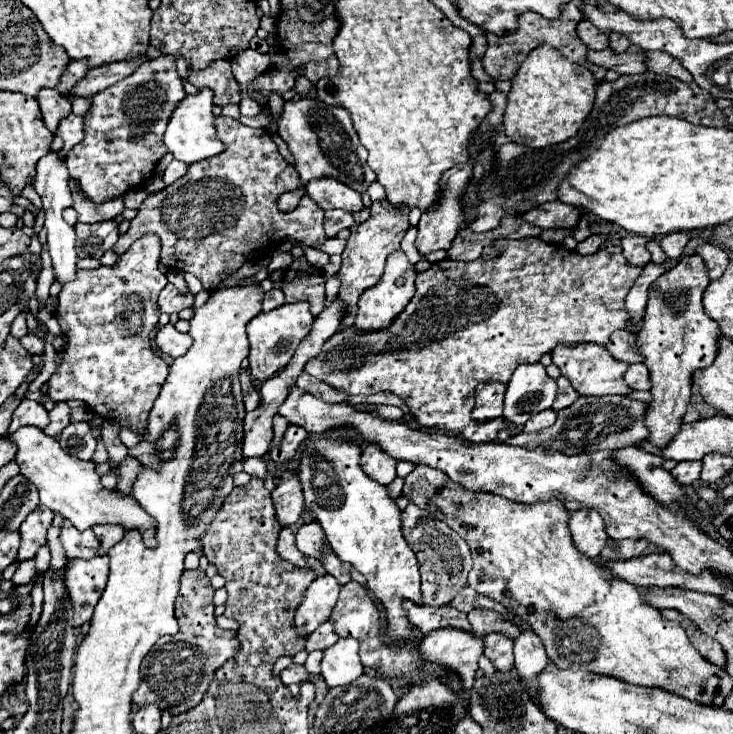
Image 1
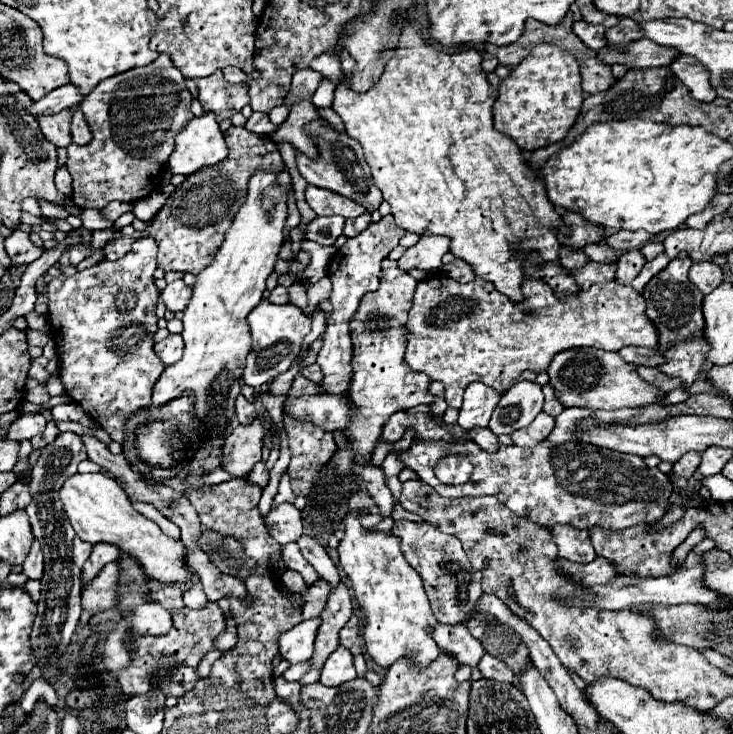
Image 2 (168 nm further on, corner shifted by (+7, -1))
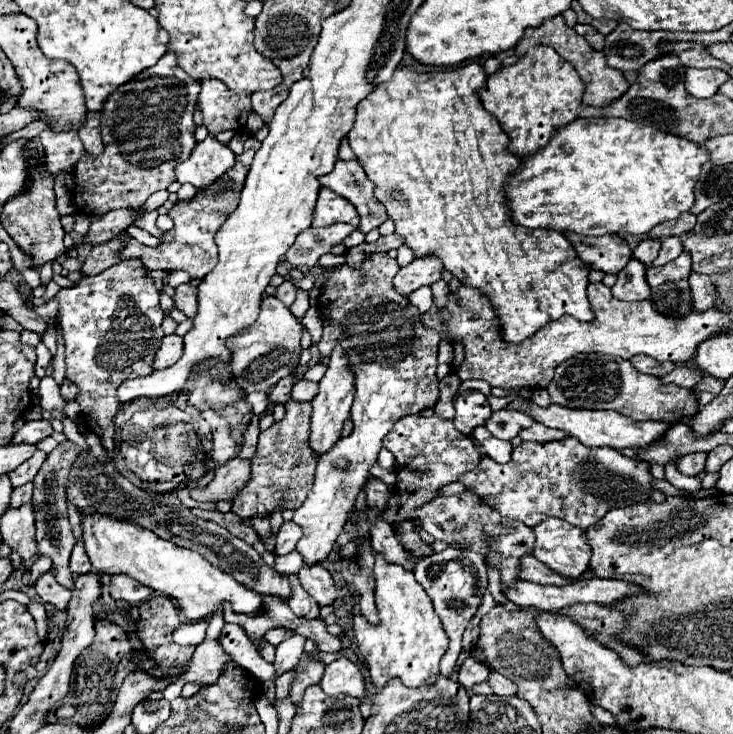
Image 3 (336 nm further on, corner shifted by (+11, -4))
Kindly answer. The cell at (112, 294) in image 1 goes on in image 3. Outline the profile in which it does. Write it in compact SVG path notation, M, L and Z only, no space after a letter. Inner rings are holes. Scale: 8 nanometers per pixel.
M131 258L107 268L97 276L81 278L71 288L61 288L53 300L59 302L57 324L65 340L67 378L79 388L75 400L81 406L81 416L93 434L97 434L99 438L113 438L113 418L121 408L117 400L117 388L125 380L143 378L153 372L153 356L163 338L163 310L159 306L159 290L149 278L149 270L145 268L145 264L139 258Z

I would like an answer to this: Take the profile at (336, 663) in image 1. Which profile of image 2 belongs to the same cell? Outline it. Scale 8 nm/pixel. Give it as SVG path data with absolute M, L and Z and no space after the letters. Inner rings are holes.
M339 645L337 651L325 661L325 667L321 671L321 683L327 687L335 687L335 685L343 685L355 677L357 677L357 673L353 667L353 655L349 649Z

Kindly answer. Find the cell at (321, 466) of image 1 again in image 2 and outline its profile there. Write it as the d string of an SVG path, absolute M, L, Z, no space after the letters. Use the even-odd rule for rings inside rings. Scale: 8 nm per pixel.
M357 511L347 513L343 517L345 537L339 543L337 551L341 567L347 573L355 599L365 615L365 649L371 655L371 659L383 669L391 667L401 657L407 657L413 667L423 669L429 663L433 663L435 657L441 655L441 649L427 633L427 629L437 625L439 621L433 617L421 577L405 561L397 537L377 531L367 533L361 527L361 517L363 515L359 515Z

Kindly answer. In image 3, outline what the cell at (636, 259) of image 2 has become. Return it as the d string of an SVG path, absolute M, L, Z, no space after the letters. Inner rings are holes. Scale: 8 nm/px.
M631 258L623 270L617 272L617 282L611 288L619 300L645 300L649 298L649 284L645 280L647 266L637 258Z

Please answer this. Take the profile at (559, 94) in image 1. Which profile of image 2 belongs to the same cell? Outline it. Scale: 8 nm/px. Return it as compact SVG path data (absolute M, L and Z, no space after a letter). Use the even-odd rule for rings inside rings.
M541 43L501 81L499 97L493 105L495 129L509 135L523 151L537 151L565 139L581 111L581 103L583 91L577 59L557 45Z

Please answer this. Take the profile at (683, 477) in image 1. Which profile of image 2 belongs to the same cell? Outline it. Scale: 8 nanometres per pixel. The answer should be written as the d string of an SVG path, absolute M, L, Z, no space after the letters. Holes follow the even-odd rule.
M687 453L685 457L681 457L681 461L673 463L673 475L691 479L695 475L699 463L701 463L701 455L699 453Z

